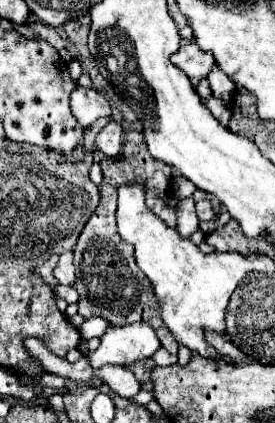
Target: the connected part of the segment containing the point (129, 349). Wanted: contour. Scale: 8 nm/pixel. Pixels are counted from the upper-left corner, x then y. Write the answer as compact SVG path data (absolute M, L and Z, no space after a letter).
M134 323L128 327L110 327L102 339L98 349L84 353L92 369L100 369L102 365L132 365L136 361L148 359L154 351L160 349L160 341L152 327L146 323Z

